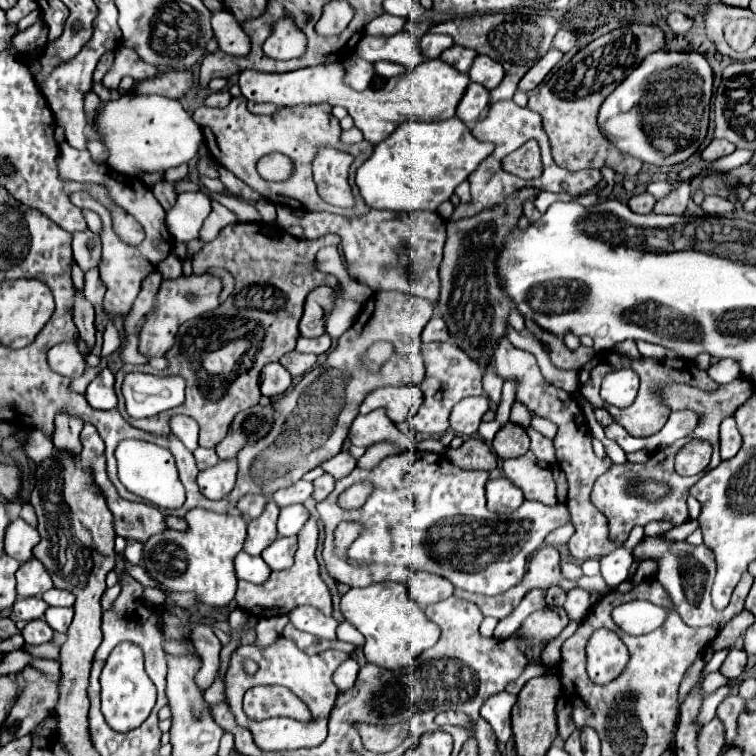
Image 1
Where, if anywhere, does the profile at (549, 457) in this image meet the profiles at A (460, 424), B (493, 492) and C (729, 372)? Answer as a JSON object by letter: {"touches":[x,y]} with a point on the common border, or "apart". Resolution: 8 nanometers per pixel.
{"A":"apart","B":"apart","C":"apart"}

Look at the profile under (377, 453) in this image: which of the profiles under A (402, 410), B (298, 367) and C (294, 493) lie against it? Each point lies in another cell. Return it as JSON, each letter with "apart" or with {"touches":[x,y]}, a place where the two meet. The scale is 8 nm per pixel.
{"A":"apart","B":"apart","C":"apart"}

